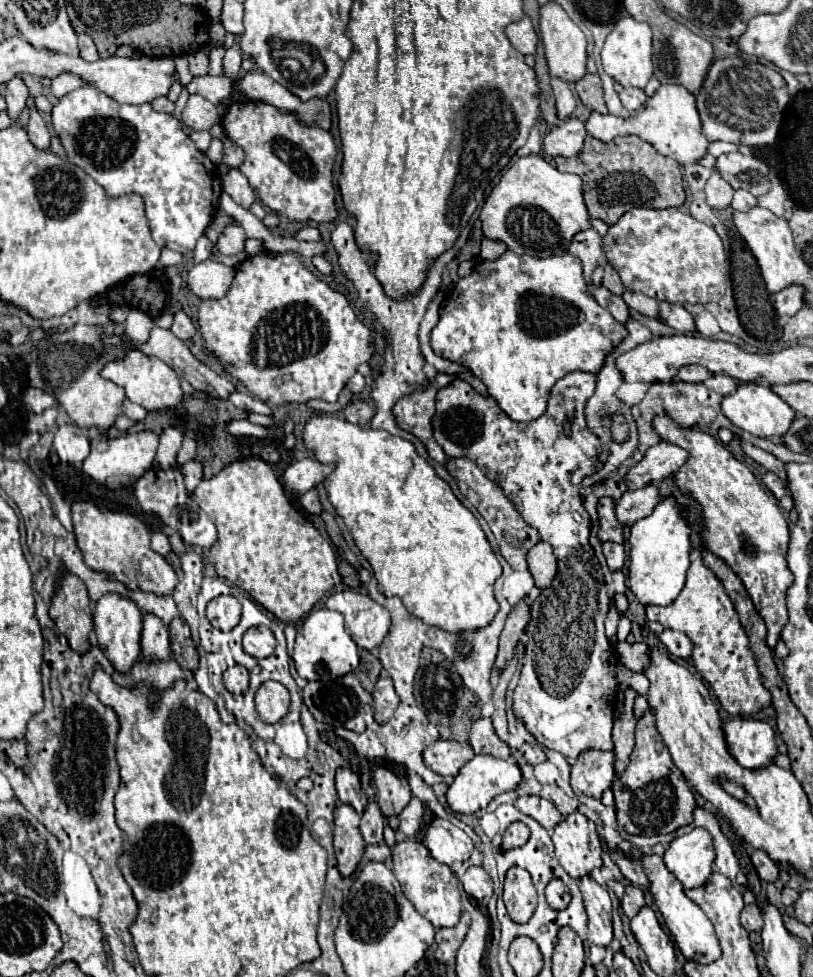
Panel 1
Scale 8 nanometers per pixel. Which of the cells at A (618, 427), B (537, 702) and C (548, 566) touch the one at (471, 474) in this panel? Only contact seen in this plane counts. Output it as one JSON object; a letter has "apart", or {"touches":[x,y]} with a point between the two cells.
{"A":"apart","B":{"touches":[501,490]},"C":{"touches":[528,552]}}

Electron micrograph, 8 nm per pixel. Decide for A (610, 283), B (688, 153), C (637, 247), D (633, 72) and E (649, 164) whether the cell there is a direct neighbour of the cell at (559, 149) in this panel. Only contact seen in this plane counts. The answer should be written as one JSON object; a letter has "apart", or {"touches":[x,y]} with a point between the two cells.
{"A":"apart","B":{"touches":[585,128]},"C":"apart","D":"apart","E":{"touches":[572,156]}}

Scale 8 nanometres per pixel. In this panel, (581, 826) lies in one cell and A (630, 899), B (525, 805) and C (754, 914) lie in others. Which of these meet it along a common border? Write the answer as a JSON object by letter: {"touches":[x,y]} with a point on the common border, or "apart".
{"A":"apart","B":{"touches":[556,824]},"C":"apart"}

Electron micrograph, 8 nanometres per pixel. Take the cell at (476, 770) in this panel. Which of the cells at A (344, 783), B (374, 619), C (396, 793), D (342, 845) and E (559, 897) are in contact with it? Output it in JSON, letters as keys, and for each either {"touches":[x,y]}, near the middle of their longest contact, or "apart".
{"A":"apart","B":"apart","C":"apart","D":"apart","E":"apart"}

